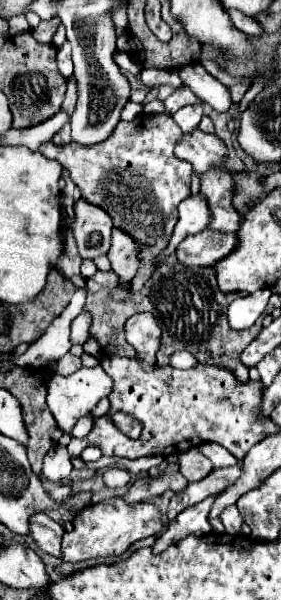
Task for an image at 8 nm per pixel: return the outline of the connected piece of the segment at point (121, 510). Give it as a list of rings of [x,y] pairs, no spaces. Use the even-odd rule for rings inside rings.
[[[107,499],[85,507],[73,519],[73,531],[63,535],[63,561],[77,563],[95,557],[111,557],[125,553],[135,541],[163,531],[161,513],[151,503],[127,505],[123,499]]]

